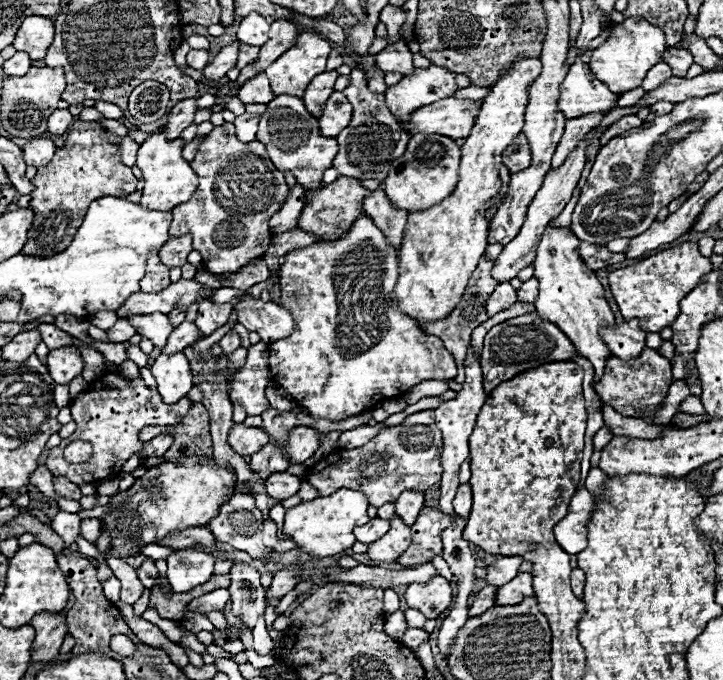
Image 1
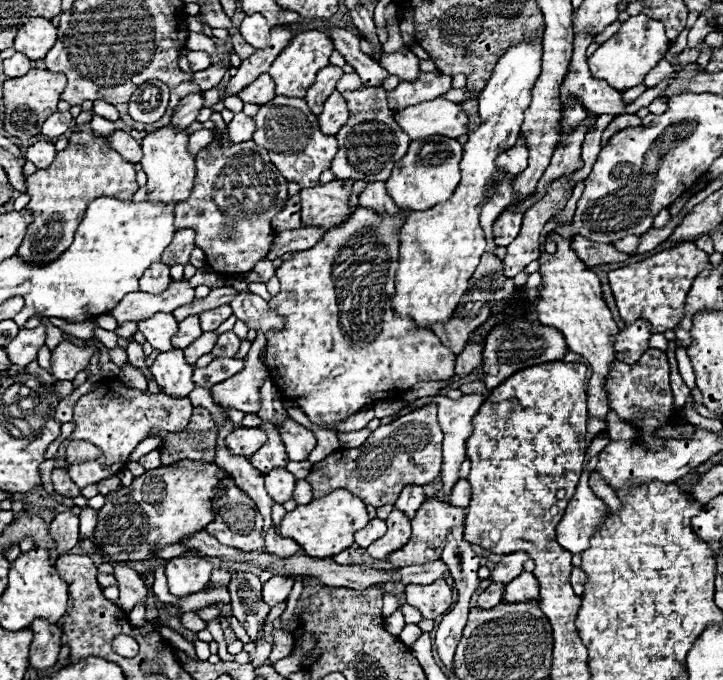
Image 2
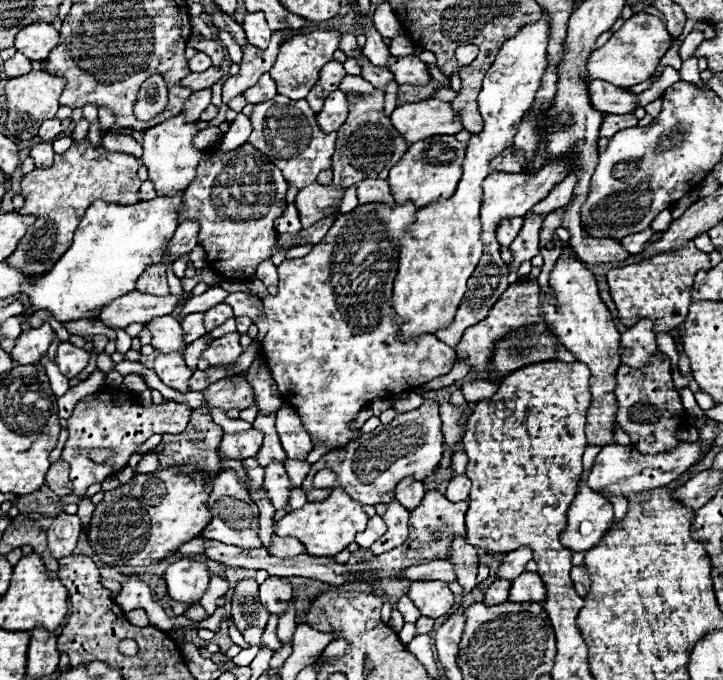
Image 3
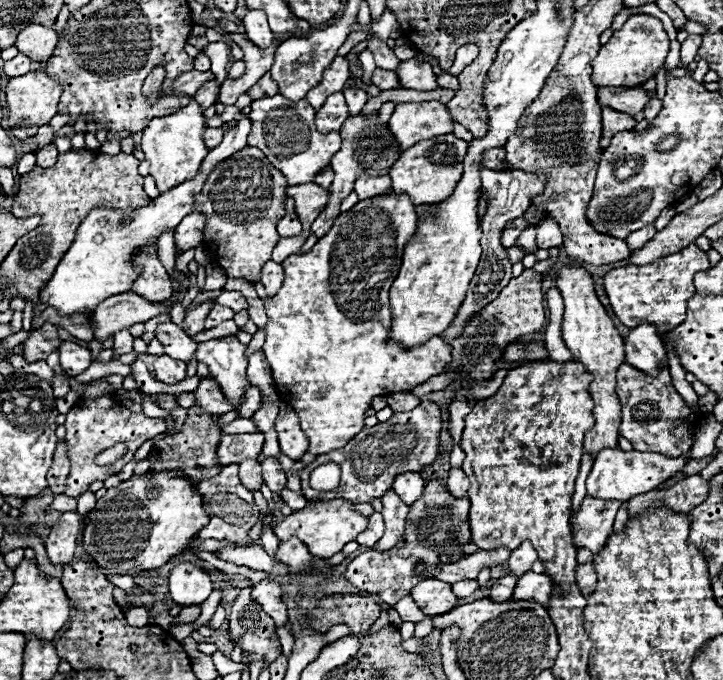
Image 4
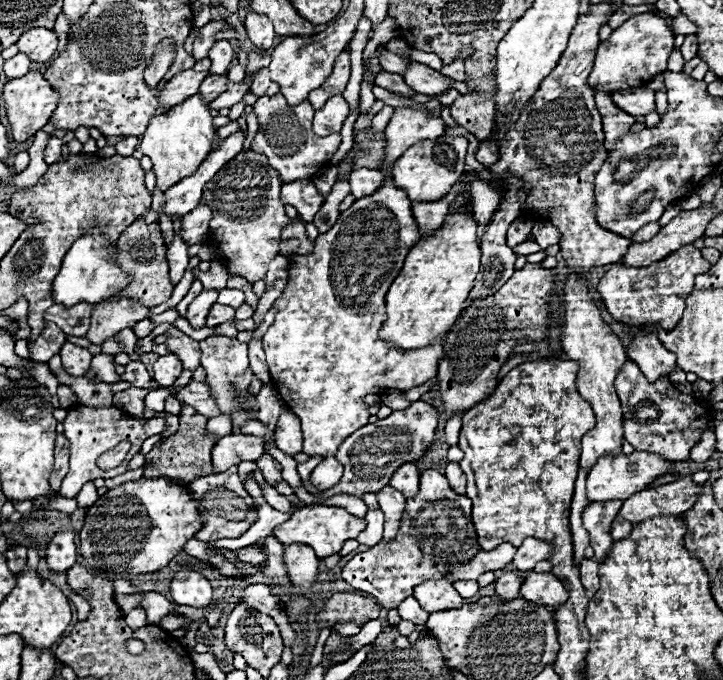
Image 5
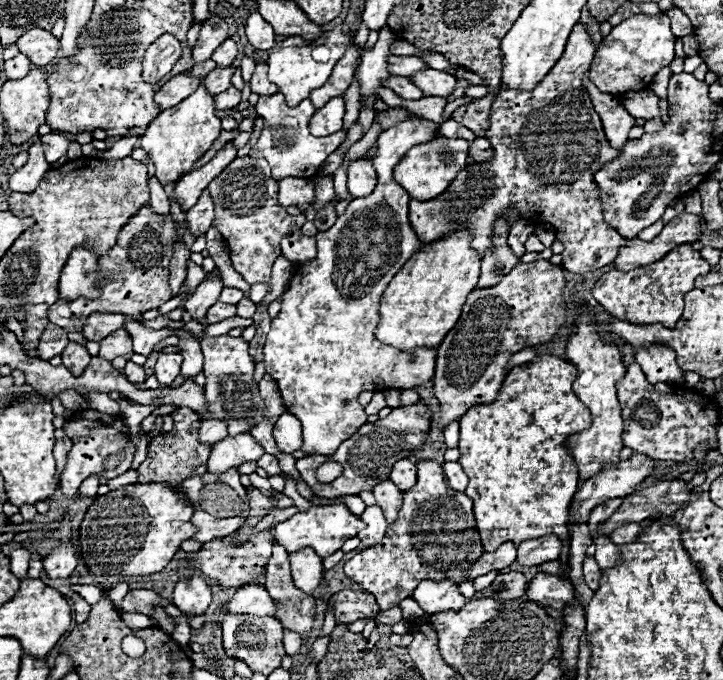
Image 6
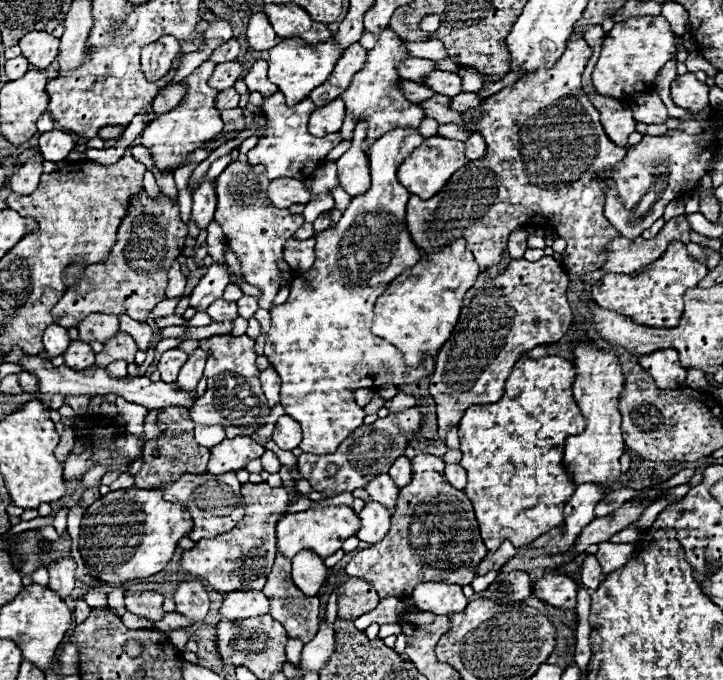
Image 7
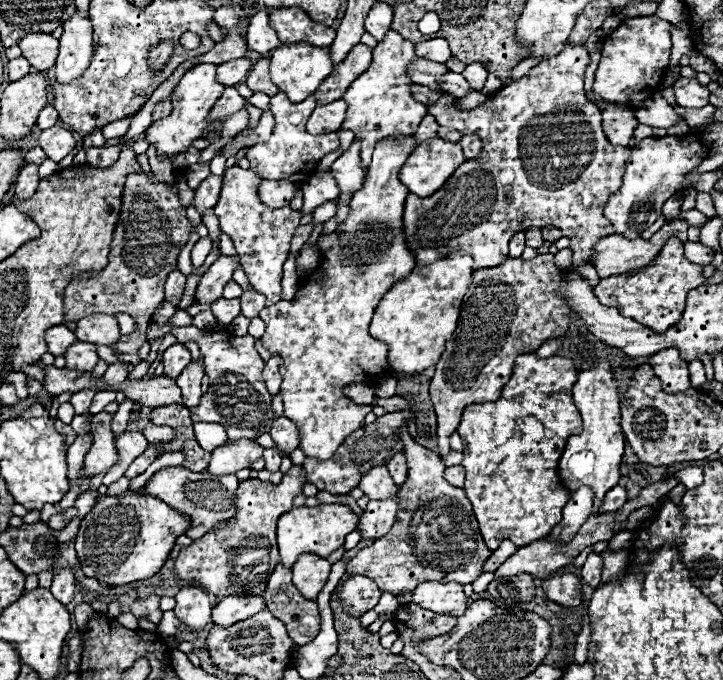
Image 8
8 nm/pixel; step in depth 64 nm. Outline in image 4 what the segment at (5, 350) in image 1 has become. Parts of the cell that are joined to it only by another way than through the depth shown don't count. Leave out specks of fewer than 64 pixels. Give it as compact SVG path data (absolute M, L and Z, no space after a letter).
M46 322L42 328L30 330L28 338L26 338L20 346L22 346L22 356L24 356L24 360L30 364L30 362L46 360L48 354L50 354L52 350L56 350L60 344L62 344L62 340L58 338L56 328L54 328L50 322Z

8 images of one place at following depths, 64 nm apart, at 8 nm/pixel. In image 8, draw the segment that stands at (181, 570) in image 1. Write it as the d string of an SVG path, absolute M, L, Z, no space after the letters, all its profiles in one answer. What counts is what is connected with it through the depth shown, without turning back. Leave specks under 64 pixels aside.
M182 586L176 594L176 616L184 622L184 626L192 630L200 630L210 622L212 604L208 594L198 586Z

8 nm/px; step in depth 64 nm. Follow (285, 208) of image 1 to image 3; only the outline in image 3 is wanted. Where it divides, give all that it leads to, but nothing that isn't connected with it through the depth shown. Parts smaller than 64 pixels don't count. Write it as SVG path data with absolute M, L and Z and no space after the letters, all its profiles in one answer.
M290 204L290 206L284 210L284 214L282 214L280 218L274 220L274 226L276 226L278 234L284 234L284 232L298 232L298 230L302 230L302 226L300 226L300 216L298 216L296 206Z

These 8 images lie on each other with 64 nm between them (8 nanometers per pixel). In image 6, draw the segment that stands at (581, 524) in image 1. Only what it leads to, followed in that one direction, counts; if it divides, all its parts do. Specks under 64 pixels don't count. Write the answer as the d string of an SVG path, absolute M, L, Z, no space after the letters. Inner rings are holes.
M614 498L614 500L610 500L610 502L604 502L602 506L596 506L596 508L590 512L588 528L590 528L590 530L594 530L598 524L606 522L606 520L608 520L608 518L610 518L618 508L620 508L622 500L624 500L624 498ZM594 538L594 546L596 546L596 562L600 568L610 568L618 562L618 546L614 542L610 542L610 538Z

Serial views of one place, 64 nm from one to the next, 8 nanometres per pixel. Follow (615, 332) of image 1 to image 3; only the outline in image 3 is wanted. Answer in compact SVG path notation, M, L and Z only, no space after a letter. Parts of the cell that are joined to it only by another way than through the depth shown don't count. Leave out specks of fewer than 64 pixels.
M642 318L638 324L630 326L620 336L620 360L626 366L642 368L650 360L650 354L658 352L656 334L652 332L652 322Z

